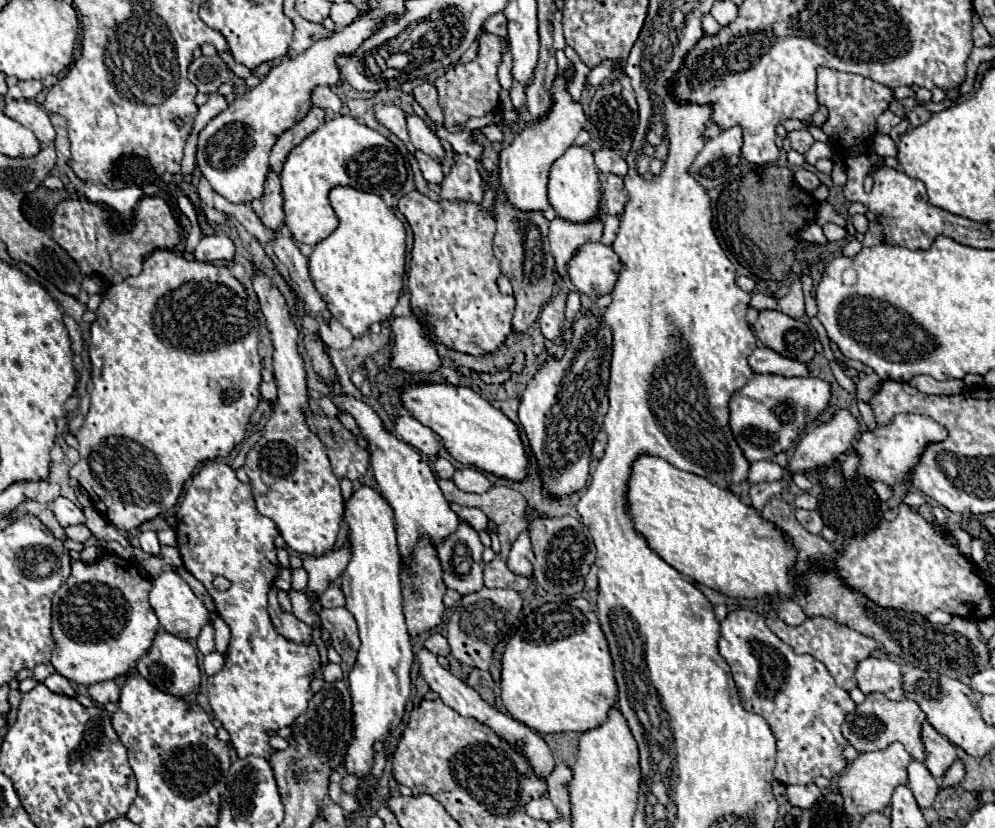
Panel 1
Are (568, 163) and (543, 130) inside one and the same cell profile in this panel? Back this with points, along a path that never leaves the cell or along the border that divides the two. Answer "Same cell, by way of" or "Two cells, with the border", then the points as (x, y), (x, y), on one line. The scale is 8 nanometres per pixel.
Two cells, with the border (551, 206), (547, 190), (550, 169), (554, 161), (564, 155), (566, 149), (574, 144)

